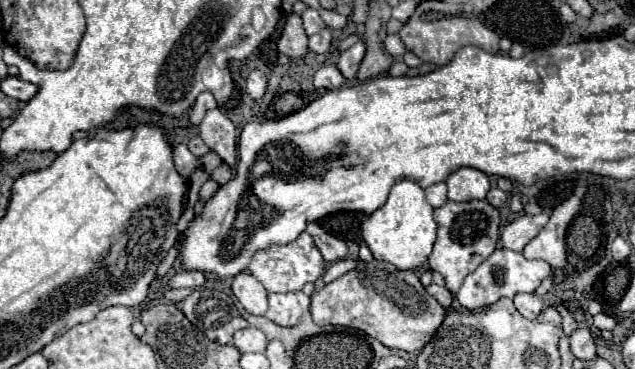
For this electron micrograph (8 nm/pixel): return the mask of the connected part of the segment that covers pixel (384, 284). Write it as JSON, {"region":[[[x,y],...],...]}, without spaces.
{"region":[[[359,260],[355,270],[313,292],[311,314],[319,326],[351,326],[389,348],[419,352],[441,326],[445,308],[427,294],[415,272],[399,270],[389,262]]]}

